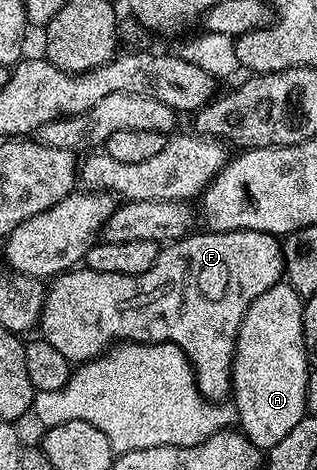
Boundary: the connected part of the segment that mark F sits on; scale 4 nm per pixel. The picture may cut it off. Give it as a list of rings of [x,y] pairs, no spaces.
[[[198,230],[183,240],[167,243],[159,251],[152,270],[139,276],[100,274],[77,266],[53,277],[46,289],[40,321],[41,339],[52,342],[64,358],[72,362],[95,360],[115,343],[175,344],[188,359],[198,378],[198,390],[211,402],[222,402],[232,392],[234,347],[240,322],[260,294],[279,283],[284,276],[282,245],[279,237],[256,230],[211,232]]]

